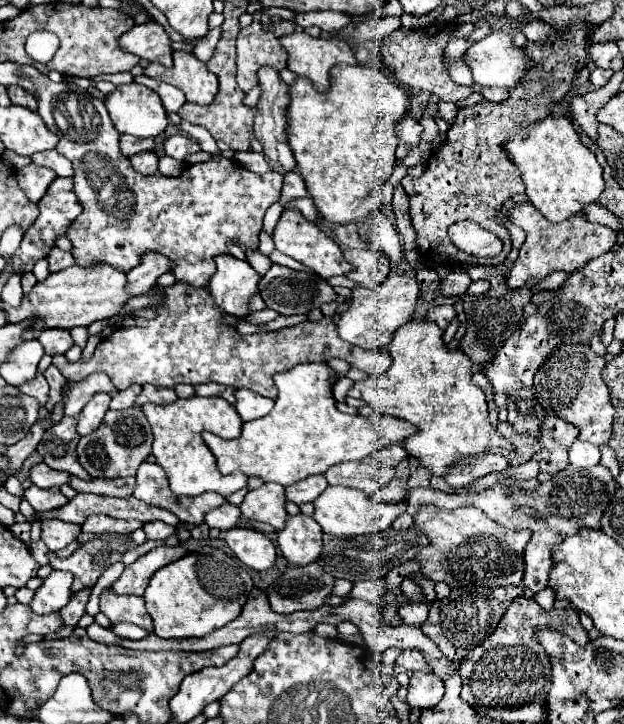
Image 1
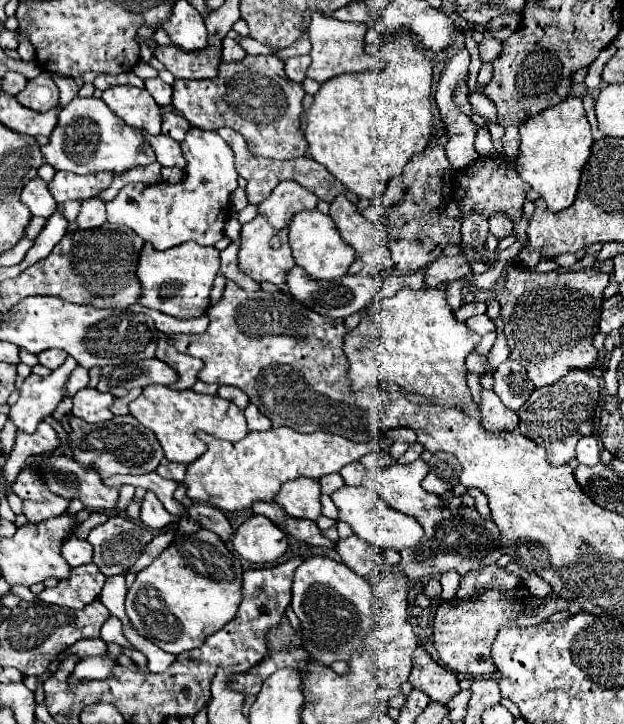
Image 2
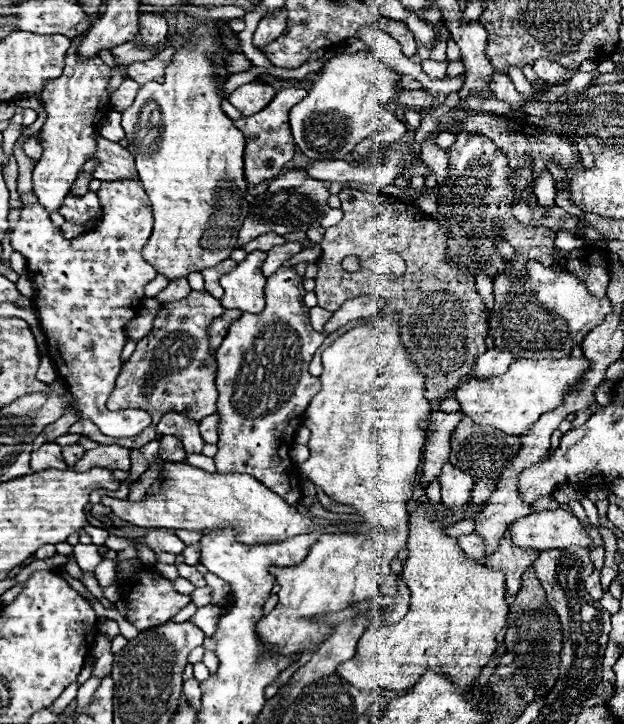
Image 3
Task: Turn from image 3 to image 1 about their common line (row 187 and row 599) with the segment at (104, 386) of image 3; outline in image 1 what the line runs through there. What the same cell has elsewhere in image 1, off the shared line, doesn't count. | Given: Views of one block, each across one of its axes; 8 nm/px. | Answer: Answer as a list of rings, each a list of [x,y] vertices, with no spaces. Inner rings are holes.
[[[108,590],[100,596],[100,612],[110,618],[112,624],[118,622],[132,622],[148,632],[152,632],[152,620],[146,612],[144,600],[138,596],[116,596]]]

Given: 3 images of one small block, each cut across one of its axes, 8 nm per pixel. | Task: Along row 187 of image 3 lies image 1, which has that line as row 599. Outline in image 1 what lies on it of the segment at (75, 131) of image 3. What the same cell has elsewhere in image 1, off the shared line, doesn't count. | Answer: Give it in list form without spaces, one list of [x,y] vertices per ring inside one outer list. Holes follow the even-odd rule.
[[[54,570],[44,582],[42,586],[34,592],[34,600],[30,602],[30,608],[36,614],[48,614],[48,612],[56,612],[62,610],[70,598],[70,584],[72,584],[70,572],[62,572],[62,570]]]

